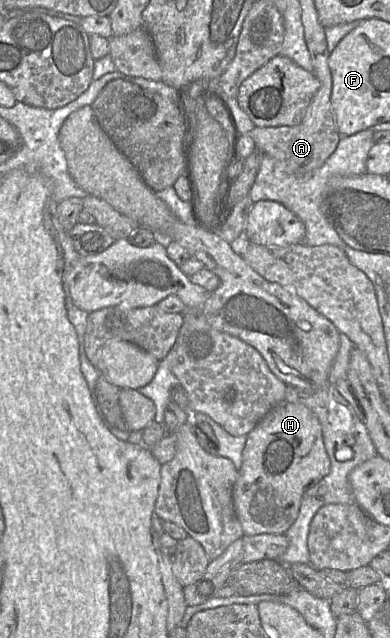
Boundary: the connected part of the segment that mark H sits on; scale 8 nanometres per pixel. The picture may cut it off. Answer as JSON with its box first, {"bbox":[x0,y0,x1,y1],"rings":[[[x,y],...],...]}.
{"bbox":[233,400,330,535],"rings":[[[286,400],[273,407],[247,435],[233,504],[244,535],[285,534],[298,517],[304,493],[330,472],[317,416],[305,405]]]}

